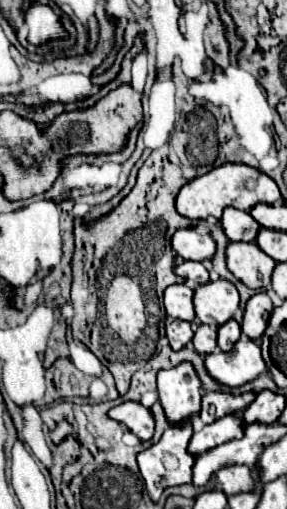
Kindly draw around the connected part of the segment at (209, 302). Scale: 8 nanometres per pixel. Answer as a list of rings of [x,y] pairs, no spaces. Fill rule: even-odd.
[[[227,279],[211,281],[195,289],[195,313],[201,323],[209,327],[221,327],[233,319],[239,309],[239,291]]]

